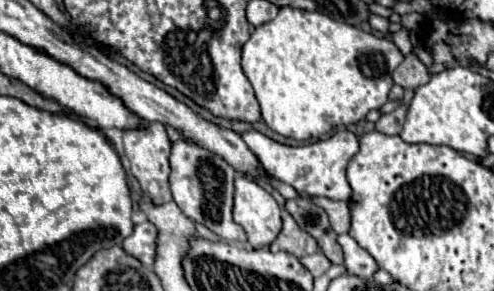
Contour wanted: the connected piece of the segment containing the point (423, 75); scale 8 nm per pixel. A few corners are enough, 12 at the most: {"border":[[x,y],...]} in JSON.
{"border":[[409,54],[393,70],[393,82],[417,90],[429,82],[427,66]]}

